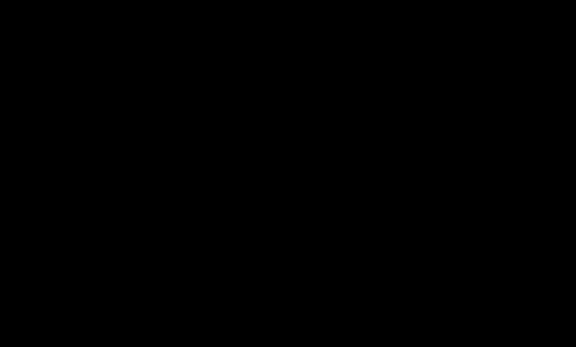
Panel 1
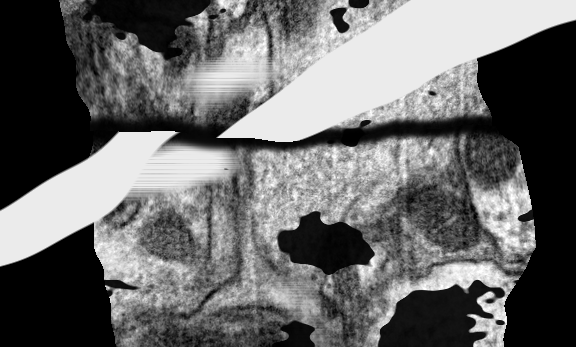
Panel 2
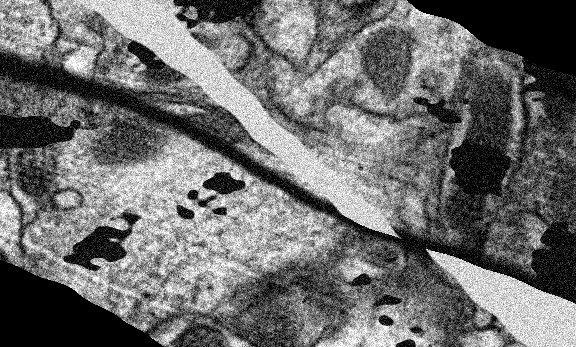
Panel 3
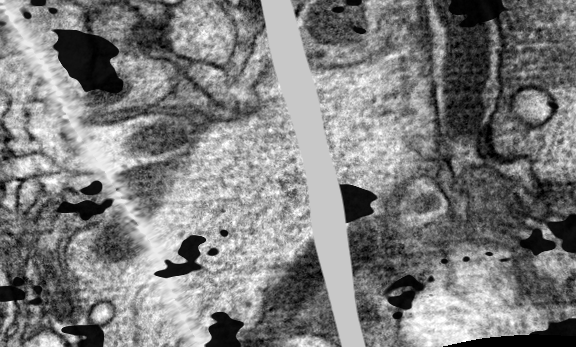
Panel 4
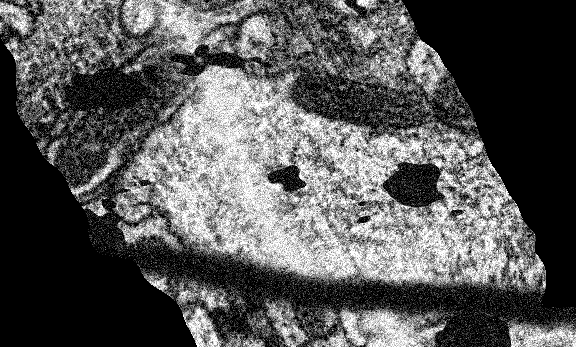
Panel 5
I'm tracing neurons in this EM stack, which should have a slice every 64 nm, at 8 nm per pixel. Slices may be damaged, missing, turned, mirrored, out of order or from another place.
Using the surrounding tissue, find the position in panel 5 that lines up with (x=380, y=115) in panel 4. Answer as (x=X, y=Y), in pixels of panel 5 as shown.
(x=212, y=159)

